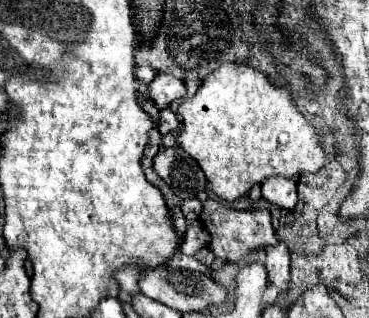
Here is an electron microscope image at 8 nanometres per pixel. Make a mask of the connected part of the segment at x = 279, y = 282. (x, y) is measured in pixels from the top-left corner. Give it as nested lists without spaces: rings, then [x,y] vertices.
[[[277,242],[275,246],[267,246],[265,248],[265,266],[267,266],[267,274],[269,274],[269,282],[273,286],[279,288],[279,292],[287,290],[289,284],[289,250],[285,246],[285,242]]]

